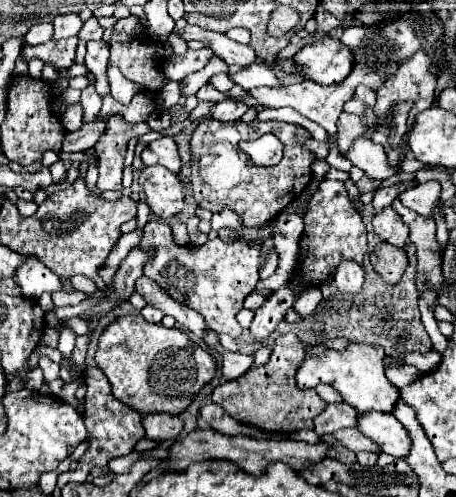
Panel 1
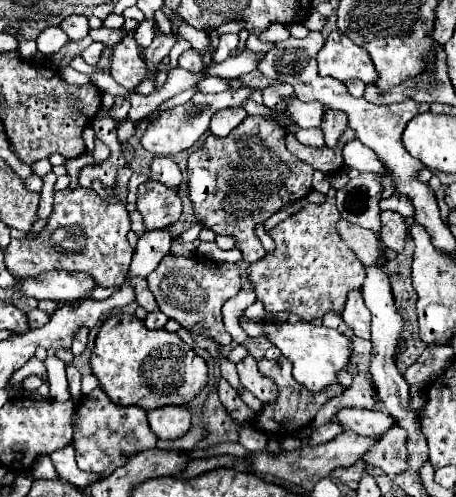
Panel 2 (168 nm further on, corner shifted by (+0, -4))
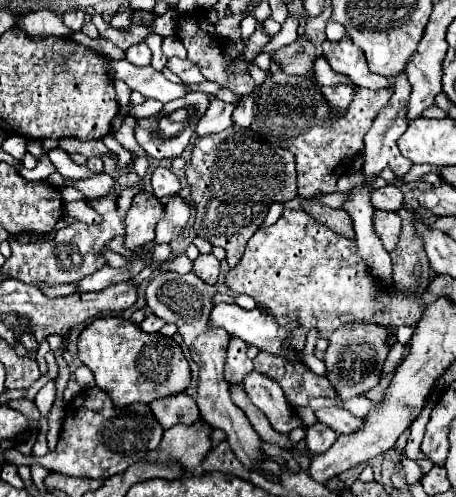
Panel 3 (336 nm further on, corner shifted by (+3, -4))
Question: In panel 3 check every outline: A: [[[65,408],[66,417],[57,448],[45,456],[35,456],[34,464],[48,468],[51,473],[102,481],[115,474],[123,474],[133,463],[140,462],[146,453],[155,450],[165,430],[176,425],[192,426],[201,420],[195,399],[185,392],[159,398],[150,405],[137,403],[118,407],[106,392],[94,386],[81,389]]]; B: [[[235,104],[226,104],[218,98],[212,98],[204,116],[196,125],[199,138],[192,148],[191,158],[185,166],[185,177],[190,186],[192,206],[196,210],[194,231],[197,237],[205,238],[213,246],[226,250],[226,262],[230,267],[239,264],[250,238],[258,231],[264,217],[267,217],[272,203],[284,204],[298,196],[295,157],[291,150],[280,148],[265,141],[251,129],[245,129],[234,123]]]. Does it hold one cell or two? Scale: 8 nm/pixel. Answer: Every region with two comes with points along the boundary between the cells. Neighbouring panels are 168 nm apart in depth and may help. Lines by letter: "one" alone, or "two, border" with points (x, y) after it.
A: two, border (149, 405), (153, 417), (164, 430)
B: two, border (233, 122), (222, 131), (199, 137)

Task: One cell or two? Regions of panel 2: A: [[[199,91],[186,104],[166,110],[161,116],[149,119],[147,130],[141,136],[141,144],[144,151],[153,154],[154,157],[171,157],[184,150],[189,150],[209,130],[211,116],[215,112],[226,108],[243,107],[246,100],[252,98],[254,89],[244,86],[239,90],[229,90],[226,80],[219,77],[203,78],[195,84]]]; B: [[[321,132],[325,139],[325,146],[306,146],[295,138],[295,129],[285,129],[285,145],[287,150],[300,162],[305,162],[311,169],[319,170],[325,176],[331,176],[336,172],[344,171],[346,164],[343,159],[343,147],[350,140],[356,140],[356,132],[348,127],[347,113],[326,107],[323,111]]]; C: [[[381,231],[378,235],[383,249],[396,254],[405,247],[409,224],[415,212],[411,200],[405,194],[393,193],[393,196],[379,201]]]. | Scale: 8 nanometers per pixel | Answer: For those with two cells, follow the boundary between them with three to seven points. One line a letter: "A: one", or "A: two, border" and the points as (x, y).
A: two, border (227, 89), (216, 93), (198, 93)
B: two, border (348, 127), (339, 135), (334, 146), (326, 145)
C: two, border (382, 211), (384, 209), (392, 210), (400, 213), (409, 221)

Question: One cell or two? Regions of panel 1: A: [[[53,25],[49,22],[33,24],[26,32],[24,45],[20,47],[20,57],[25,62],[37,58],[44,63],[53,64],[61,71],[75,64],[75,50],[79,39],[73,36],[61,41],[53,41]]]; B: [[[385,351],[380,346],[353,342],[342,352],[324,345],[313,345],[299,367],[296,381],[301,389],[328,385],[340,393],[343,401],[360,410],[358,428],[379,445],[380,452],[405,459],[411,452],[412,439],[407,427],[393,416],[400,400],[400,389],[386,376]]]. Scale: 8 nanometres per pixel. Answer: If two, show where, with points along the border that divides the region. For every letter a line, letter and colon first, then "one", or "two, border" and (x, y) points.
A: two, border (51, 40), (49, 39), (37, 45), (24, 43)
B: two, border (360, 413), (376, 412), (392, 413)

